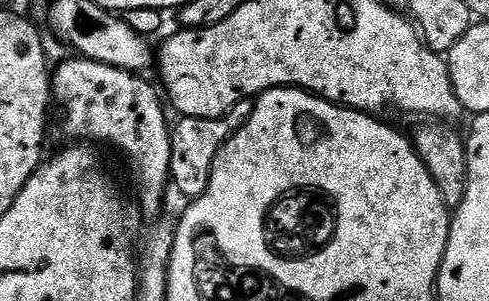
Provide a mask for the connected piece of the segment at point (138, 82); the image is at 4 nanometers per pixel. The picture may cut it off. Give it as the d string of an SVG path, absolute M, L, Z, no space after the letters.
M67 58L61 61L52 72L52 96L57 106L59 104L66 111L67 134L74 136L70 138L99 140L100 143L111 144L116 151L123 152L130 163L134 184L142 195L140 209L143 217L161 217L162 199L170 184L172 150L171 125L166 124L167 109L159 89L154 89L141 75L113 68L104 62L74 59L78 60Z

